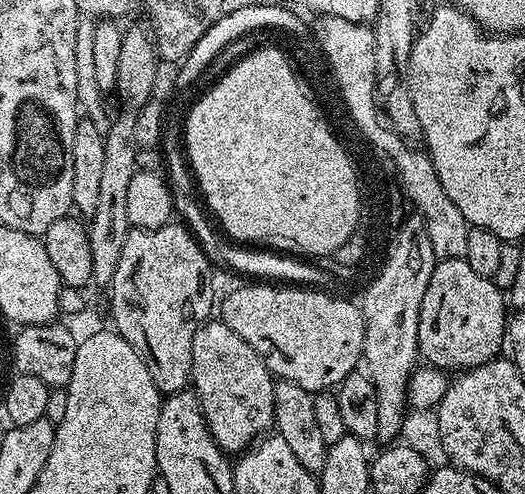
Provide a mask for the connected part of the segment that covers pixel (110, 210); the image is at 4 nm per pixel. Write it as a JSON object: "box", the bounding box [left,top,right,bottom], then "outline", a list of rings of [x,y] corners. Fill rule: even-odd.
{"box":[86,27,154,284],"outline":[[[140,27],[127,28],[122,37],[122,49],[118,52],[118,77],[116,78],[115,98],[120,98],[120,116],[113,118],[108,124],[107,131],[103,132],[105,157],[103,158],[102,178],[99,181],[98,203],[87,220],[86,226],[90,237],[90,257],[92,258],[92,277],[98,284],[111,284],[114,269],[118,269],[118,257],[122,257],[122,245],[126,245],[126,237],[130,224],[126,217],[126,196],[130,180],[138,169],[136,163],[136,122],[141,111],[149,106],[151,94],[149,88],[154,87],[154,45],[153,38],[147,30]]]}

